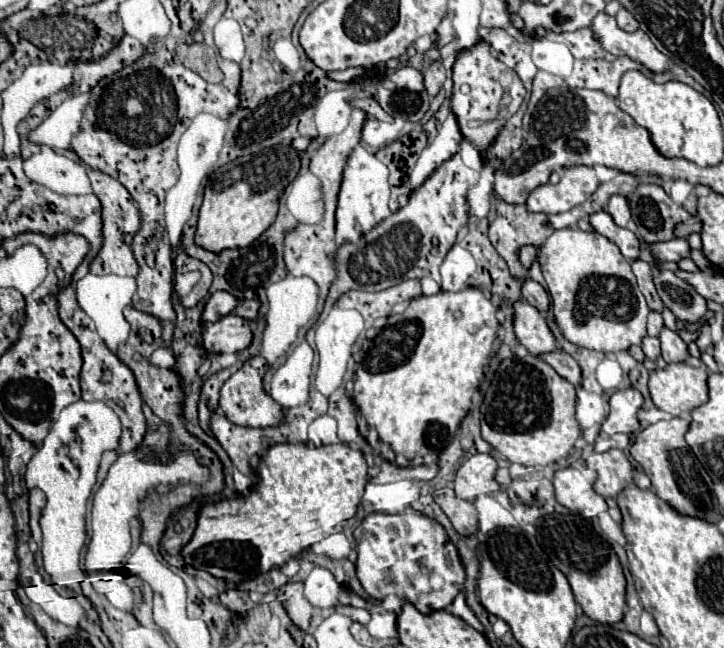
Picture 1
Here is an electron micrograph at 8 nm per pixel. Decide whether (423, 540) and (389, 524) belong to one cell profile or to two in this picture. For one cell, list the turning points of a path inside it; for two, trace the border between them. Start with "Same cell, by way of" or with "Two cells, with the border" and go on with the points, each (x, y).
Same cell, by way of (425, 537), (413, 539)

